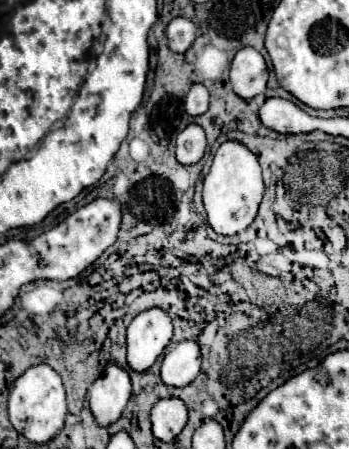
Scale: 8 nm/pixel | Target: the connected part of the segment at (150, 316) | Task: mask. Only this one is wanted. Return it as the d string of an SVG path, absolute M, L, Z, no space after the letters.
M149 308L133 318L127 328L127 360L135 372L147 370L173 336L173 324L165 310Z

